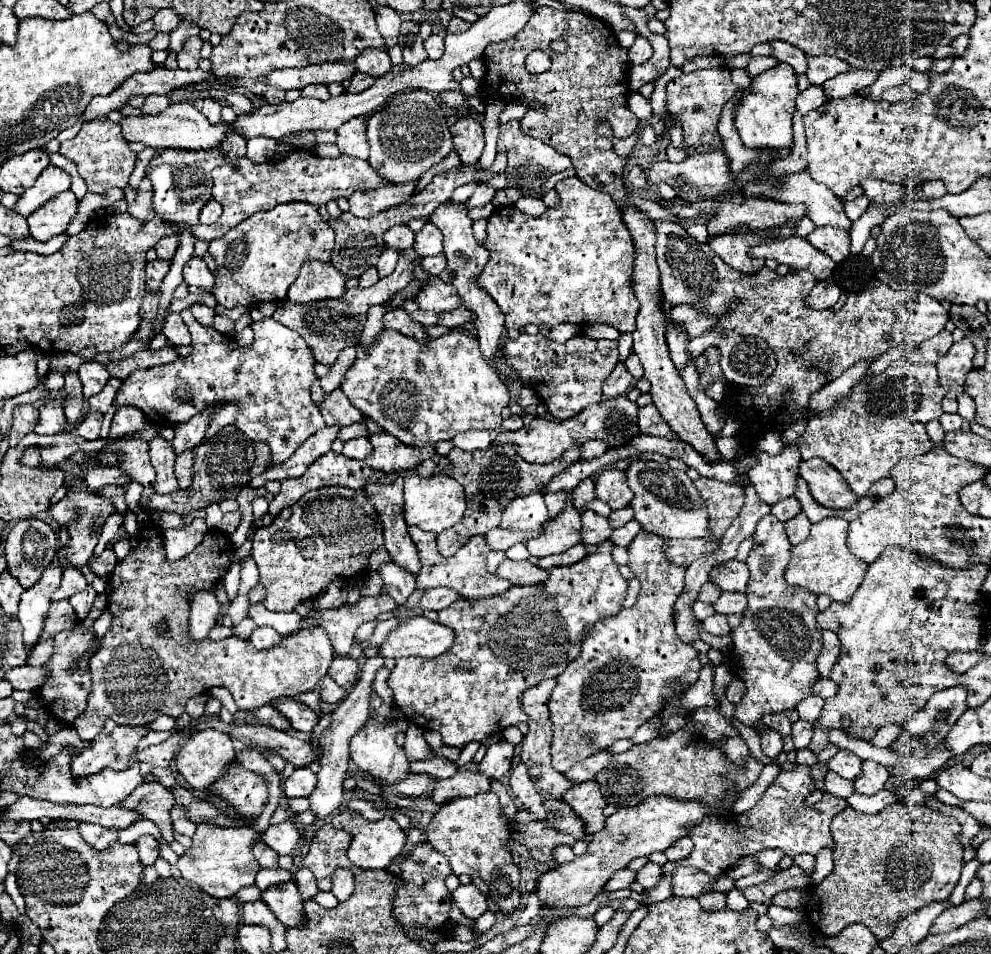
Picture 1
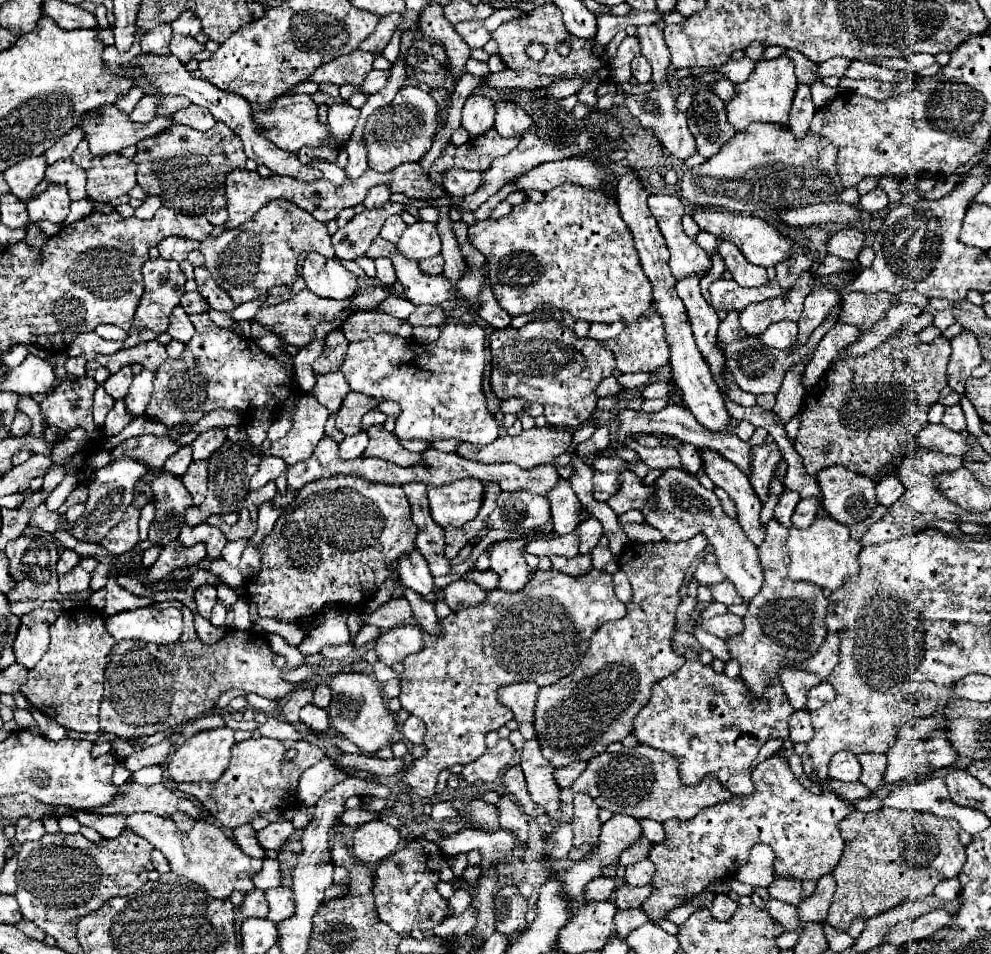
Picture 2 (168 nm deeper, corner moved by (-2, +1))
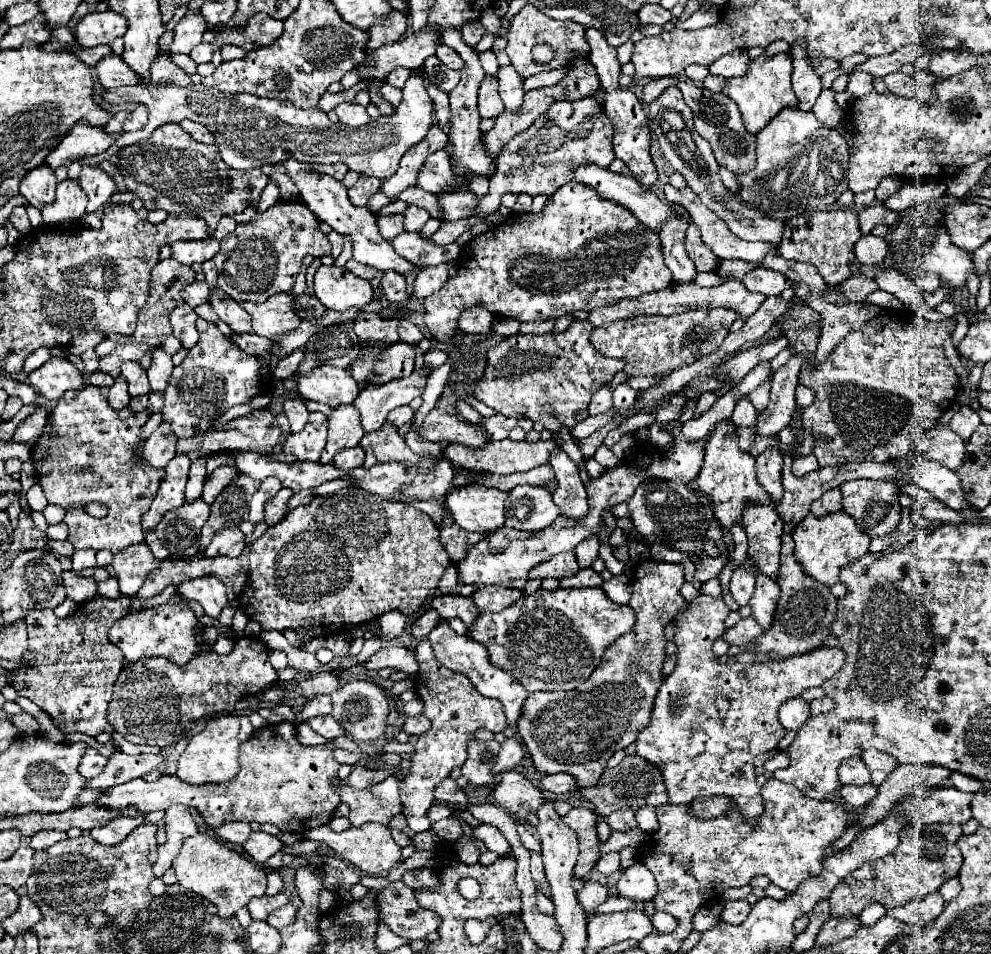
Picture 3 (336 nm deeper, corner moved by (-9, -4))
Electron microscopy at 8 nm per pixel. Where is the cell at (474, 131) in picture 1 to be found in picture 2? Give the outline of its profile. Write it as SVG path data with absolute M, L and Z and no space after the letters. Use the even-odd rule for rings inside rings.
M470 95L464 103L464 111L462 111L462 127L468 131L470 139L480 137L486 133L486 129L490 129L494 125L494 103L488 97L480 97L480 95Z

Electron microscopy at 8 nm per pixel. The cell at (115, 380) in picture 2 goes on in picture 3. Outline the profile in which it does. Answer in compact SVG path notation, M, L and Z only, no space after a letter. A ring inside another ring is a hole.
M125 362L121 366L121 374L127 378L129 382L129 394L131 396L141 396L141 394L149 394L149 380L147 380L147 372L143 370L143 366L139 362Z

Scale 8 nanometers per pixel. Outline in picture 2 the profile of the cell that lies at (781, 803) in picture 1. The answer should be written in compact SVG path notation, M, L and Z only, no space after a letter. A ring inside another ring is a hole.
M768 757L766 761L758 763L756 769L752 771L752 781L754 781L754 793L752 795L742 795L736 799L730 799L726 803L712 805L698 813L694 819L680 821L680 819L670 819L664 823L666 829L666 847L664 845L654 845L650 849L650 861L656 865L654 873L654 893L642 903L642 909L650 919L662 919L666 911L678 907L678 889L682 895L692 895L692 893L702 893L704 887L714 881L722 879L732 873L736 873L748 859L748 851L758 845L758 843L768 843L776 851L776 875L792 875L804 879L820 879L826 873L832 873L836 863L840 861L844 853L844 839L840 837L838 823L854 811L854 805L846 799L840 799L836 793L820 793L814 795L810 793L790 771L790 765L786 757Z

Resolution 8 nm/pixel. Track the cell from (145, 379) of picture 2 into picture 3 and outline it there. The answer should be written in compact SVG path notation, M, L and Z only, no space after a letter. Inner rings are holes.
M163 346L155 348L153 350L153 362L147 370L149 374L149 384L151 384L151 390L153 392L163 392L165 386L167 386L167 380L173 372L173 362L171 362L171 354L167 354L163 350Z

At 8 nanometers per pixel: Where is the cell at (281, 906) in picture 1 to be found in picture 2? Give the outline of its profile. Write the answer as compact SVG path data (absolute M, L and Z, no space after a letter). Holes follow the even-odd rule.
M290 887L268 889L266 899L268 899L268 905L270 905L266 919L270 919L272 923L286 921L288 917L294 915L294 893L292 893Z

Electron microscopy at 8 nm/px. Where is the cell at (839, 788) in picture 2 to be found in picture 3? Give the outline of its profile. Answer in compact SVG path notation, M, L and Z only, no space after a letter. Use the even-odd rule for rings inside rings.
M871 782L865 786L843 786L841 788L841 798L853 808L863 808L875 796L877 796L877 786L873 786Z

